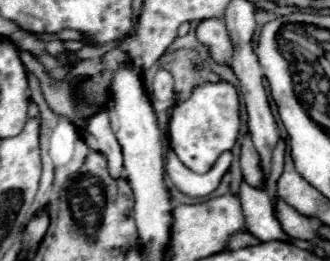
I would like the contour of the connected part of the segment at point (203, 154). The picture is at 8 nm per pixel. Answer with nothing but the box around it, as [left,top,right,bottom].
[170,82,240,174]

